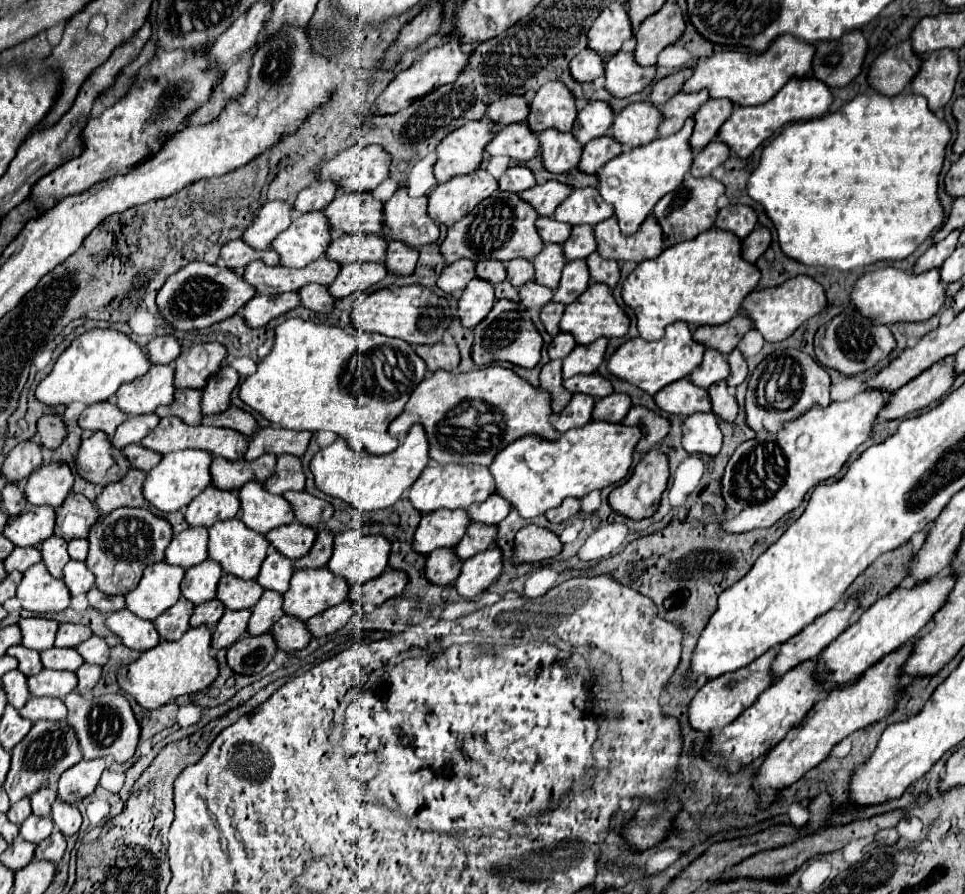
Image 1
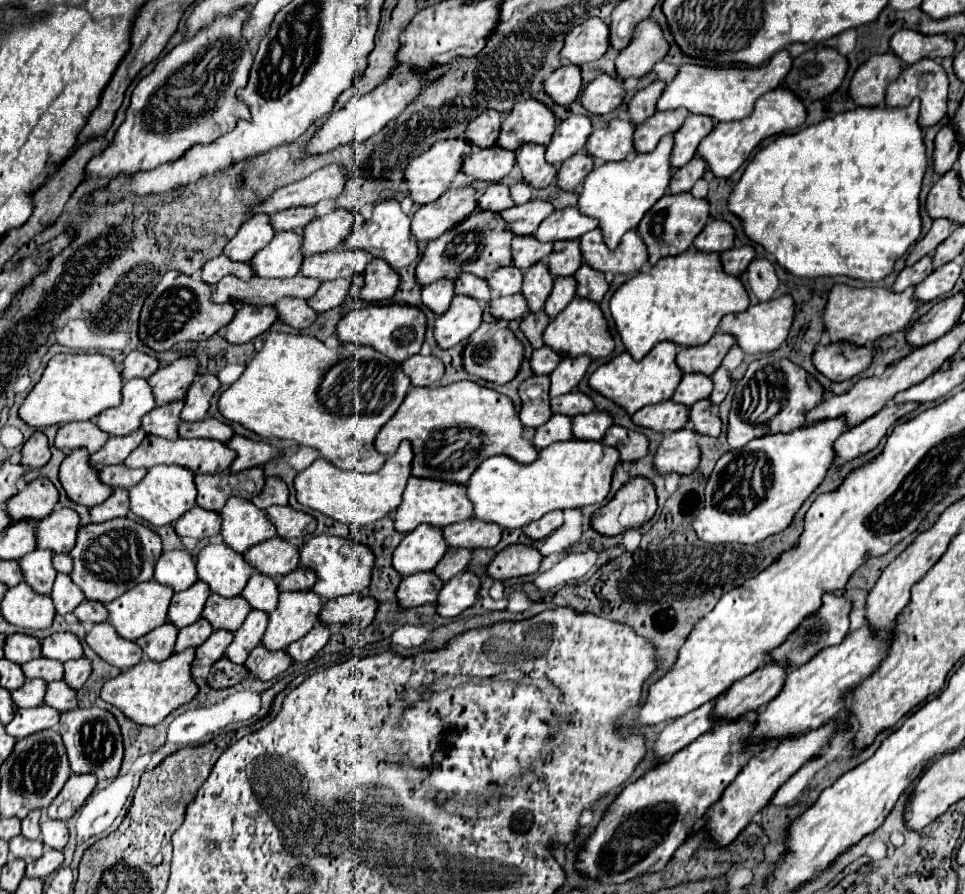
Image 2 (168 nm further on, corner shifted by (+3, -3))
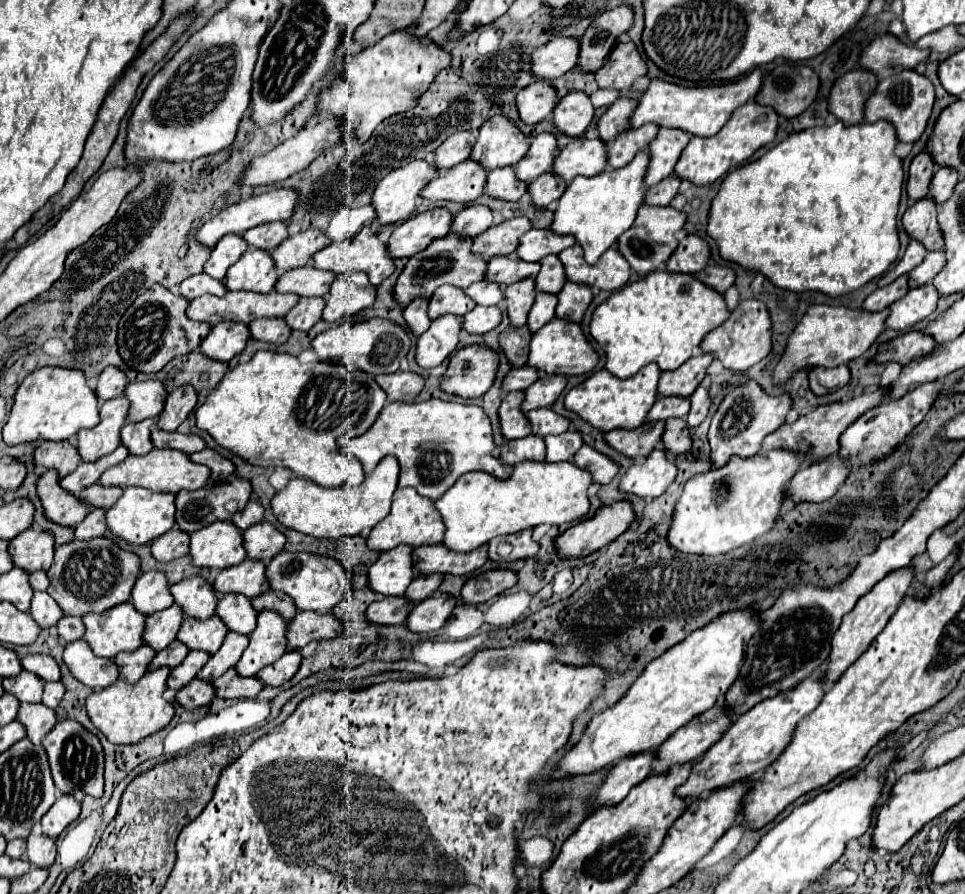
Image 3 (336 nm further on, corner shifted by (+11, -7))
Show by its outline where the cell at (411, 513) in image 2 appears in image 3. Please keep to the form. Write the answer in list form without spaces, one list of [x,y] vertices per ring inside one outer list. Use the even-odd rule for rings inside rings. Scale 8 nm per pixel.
[[[398,488],[392,496],[392,510],[378,526],[372,528],[372,532],[366,538],[366,546],[376,552],[388,552],[396,548],[398,544],[406,544],[410,548],[418,546],[432,546],[442,542],[442,532],[446,532],[446,526],[442,520],[438,520],[438,512],[434,512],[434,500],[422,500],[418,492],[412,488]]]

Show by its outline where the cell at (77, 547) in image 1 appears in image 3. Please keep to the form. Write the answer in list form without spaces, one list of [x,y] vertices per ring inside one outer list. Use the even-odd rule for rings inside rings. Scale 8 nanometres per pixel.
[[[34,572],[34,574],[30,574],[30,588],[34,590],[34,592],[44,592],[46,588],[48,588],[48,580],[46,580],[46,572]]]

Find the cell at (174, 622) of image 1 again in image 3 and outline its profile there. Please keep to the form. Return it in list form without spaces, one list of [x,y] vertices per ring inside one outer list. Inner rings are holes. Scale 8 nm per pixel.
[[[140,646],[134,652],[122,652],[114,658],[114,664],[118,666],[120,678],[126,680],[128,684],[134,684],[138,678],[144,676],[150,660],[154,658],[154,652],[150,652],[150,648]]]

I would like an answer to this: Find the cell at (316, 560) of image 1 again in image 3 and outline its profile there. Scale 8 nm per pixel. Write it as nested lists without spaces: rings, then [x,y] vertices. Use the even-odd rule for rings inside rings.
[[[266,592],[258,598],[252,600],[252,608],[256,612],[264,612],[264,610],[274,610],[278,612],[286,622],[292,620],[292,616],[296,614],[294,610],[294,602],[290,600],[290,596],[286,596],[284,592]]]

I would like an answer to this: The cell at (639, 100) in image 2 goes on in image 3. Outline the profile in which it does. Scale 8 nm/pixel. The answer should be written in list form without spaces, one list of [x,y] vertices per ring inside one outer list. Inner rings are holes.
[[[618,98],[598,120],[598,134],[602,142],[612,142],[620,132],[626,130],[626,120],[630,118],[630,112],[634,112],[636,100],[630,98]]]

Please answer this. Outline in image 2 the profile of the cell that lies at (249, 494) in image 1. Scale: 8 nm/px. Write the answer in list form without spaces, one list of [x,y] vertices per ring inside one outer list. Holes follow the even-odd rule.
[[[232,496],[220,510],[220,516],[222,538],[236,552],[246,552],[254,544],[276,536],[276,526],[270,522],[266,512],[242,496]]]

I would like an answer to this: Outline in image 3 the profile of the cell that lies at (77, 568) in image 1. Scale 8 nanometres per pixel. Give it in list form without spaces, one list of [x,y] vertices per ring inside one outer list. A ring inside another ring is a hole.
[[[34,592],[30,616],[40,628],[50,628],[64,616],[64,612],[58,608],[58,604],[54,604],[54,598],[48,596],[48,592]]]

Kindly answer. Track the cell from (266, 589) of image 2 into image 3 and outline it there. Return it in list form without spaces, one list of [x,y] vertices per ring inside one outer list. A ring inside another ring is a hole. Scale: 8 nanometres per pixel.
[[[222,596],[216,604],[214,614],[226,624],[228,630],[238,634],[250,634],[256,624],[256,612],[250,608],[250,600],[246,596]]]

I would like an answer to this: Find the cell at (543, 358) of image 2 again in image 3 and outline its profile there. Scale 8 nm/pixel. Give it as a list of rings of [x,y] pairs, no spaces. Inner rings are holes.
[[[512,368],[504,380],[502,380],[502,390],[508,392],[518,392],[518,390],[526,390],[528,386],[532,386],[538,380],[538,372],[534,372],[534,368]]]

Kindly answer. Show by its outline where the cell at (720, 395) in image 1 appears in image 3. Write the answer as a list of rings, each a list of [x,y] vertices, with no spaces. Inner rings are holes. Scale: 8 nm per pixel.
[[[666,420],[666,428],[662,434],[662,448],[668,454],[684,454],[692,446],[692,440],[688,436],[686,420]]]

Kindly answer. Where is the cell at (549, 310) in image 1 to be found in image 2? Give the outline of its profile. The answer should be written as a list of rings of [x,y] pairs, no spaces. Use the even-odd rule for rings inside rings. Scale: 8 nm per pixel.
[[[544,310],[534,312],[534,314],[530,314],[528,318],[522,320],[520,328],[522,328],[522,332],[526,334],[526,338],[532,342],[534,348],[542,348],[542,346],[544,346],[542,334],[544,334],[548,322],[550,322],[550,318],[548,318],[548,314],[546,314]]]

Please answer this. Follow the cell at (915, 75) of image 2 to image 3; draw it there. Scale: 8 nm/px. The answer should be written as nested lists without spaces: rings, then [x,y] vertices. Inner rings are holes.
[[[902,70],[890,78],[878,82],[876,90],[870,94],[864,106],[864,122],[886,120],[896,128],[896,136],[900,142],[916,142],[930,118],[934,104],[934,86],[926,76],[916,74],[914,70]]]

